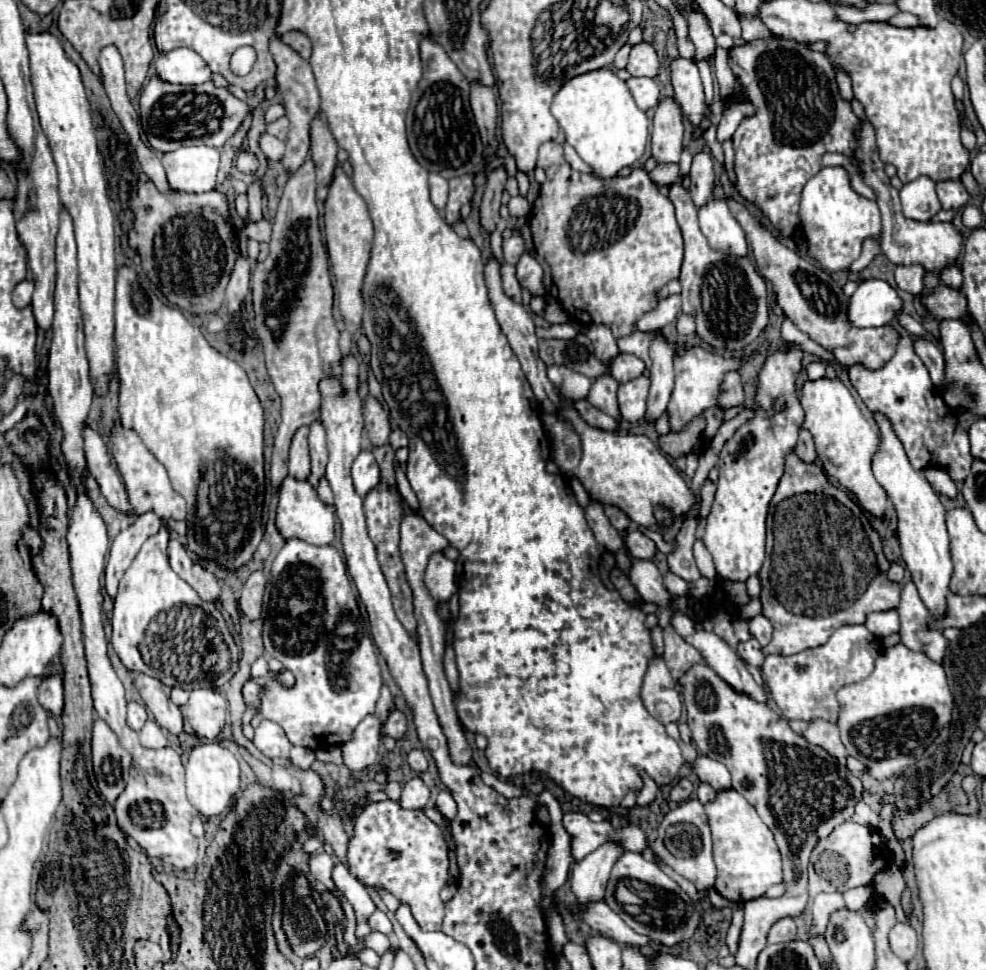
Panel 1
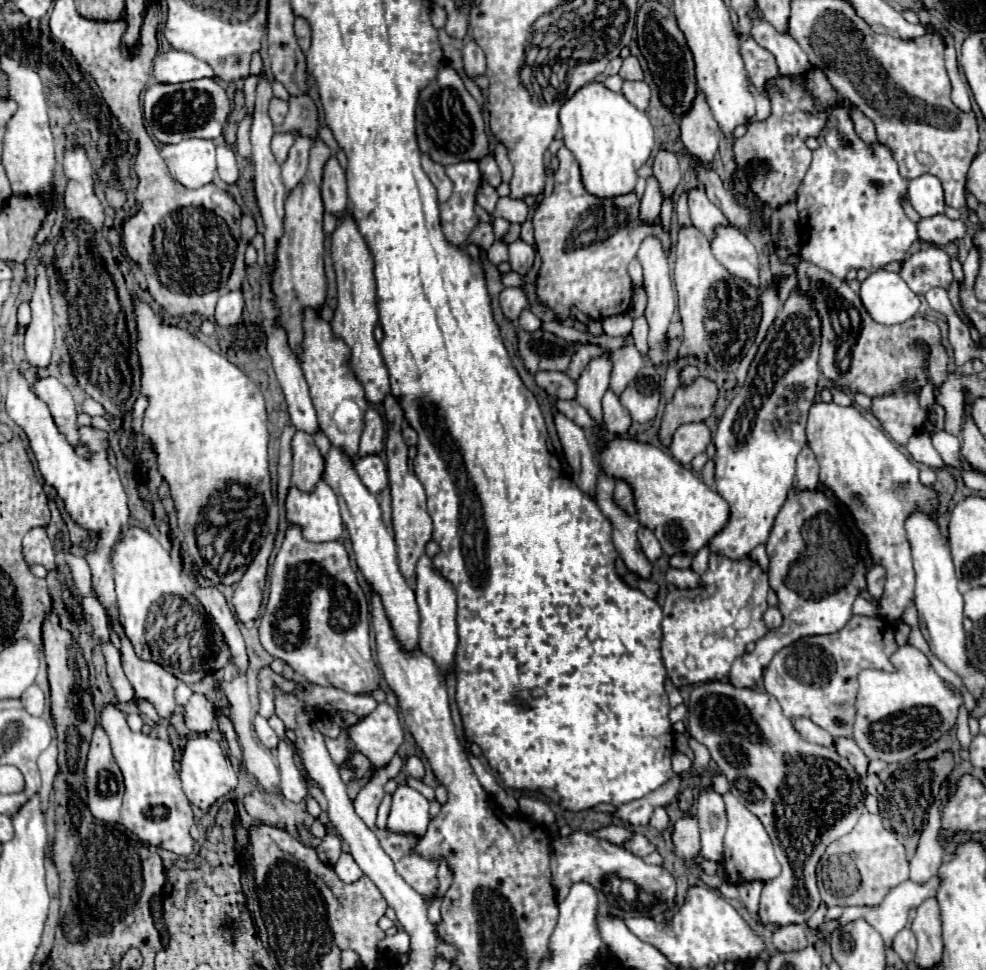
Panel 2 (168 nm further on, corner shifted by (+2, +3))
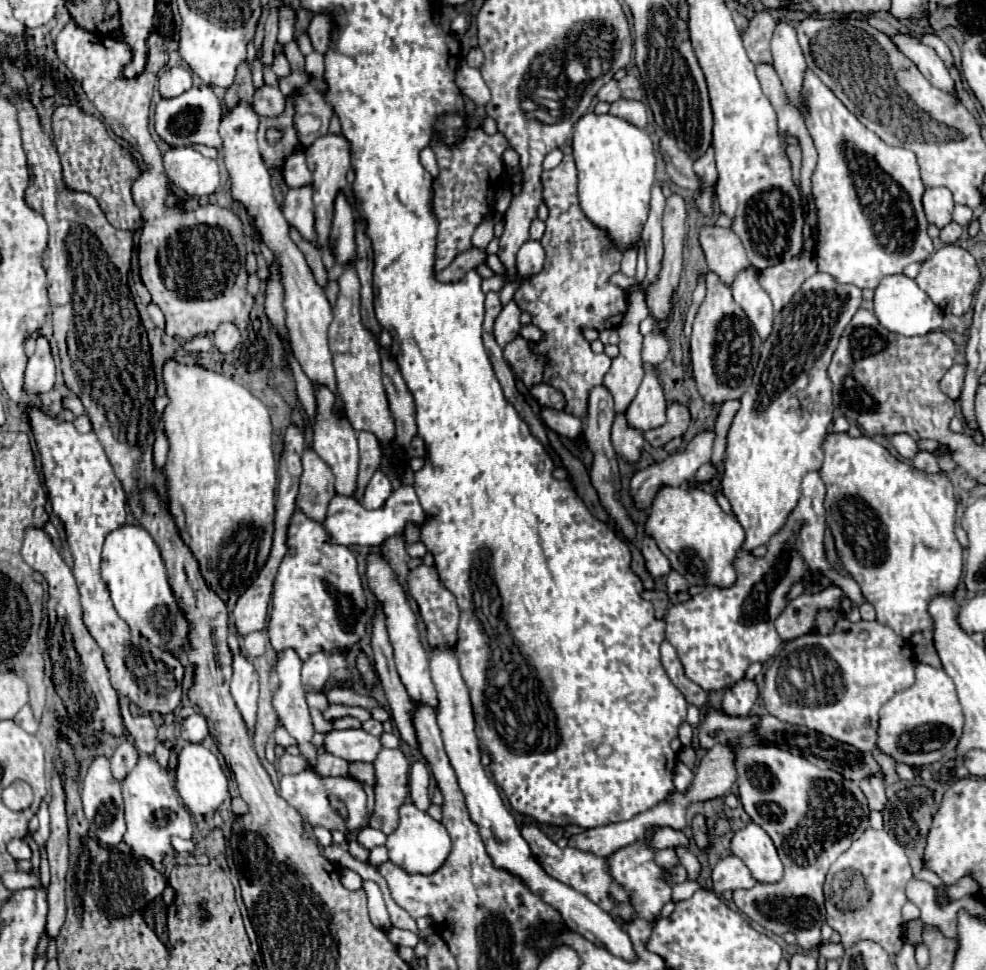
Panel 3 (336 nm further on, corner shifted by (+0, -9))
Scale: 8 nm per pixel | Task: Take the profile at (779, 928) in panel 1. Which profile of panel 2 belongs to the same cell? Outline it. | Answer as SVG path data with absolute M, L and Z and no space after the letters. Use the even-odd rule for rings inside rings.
M786 924L786 926L780 926L772 932L772 944L782 952L800 950L800 948L808 946L808 936L806 936L804 926Z

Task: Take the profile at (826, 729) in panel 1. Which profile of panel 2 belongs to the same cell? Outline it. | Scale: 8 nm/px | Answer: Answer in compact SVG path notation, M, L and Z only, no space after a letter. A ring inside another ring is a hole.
M844 736L834 738L834 748L836 748L836 752L838 752L842 758L846 758L846 760L856 768L858 774L862 774L862 776L866 774L868 758L864 756L864 752L860 752L860 748L856 748L856 744L854 744L852 738L844 738Z

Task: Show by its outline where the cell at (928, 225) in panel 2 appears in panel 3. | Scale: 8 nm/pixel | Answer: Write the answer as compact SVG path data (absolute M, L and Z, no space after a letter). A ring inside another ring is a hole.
M950 222L948 226L944 226L942 230L940 230L940 240L944 242L944 244L954 244L958 238L960 238L960 234L962 234L962 226L960 224L956 224L956 222Z

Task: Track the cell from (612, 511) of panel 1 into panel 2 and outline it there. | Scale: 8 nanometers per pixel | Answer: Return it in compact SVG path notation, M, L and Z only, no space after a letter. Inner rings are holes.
M624 480L616 482L614 488L614 502L632 518L636 518L636 508L634 508L634 498L632 498L632 490Z

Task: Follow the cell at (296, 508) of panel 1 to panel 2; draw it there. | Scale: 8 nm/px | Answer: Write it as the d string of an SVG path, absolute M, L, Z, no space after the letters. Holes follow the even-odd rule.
M320 480L312 492L300 492L296 486L286 496L286 520L302 528L308 542L330 542L342 534L340 506L334 490Z

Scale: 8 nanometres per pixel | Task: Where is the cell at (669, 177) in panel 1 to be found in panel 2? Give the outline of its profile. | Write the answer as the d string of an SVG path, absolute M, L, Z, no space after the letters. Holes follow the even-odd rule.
M654 176L646 178L646 190L642 196L642 206L640 206L640 220L650 222L660 216L660 204L662 204L662 192L660 184Z

